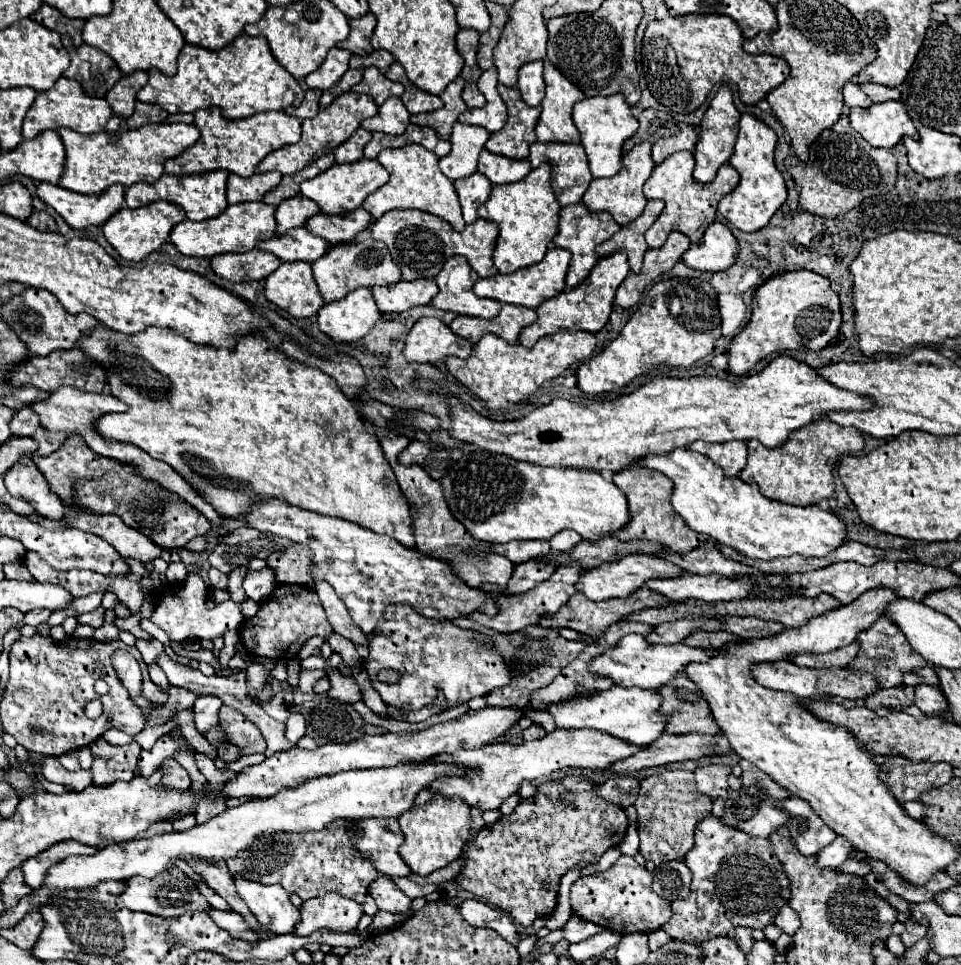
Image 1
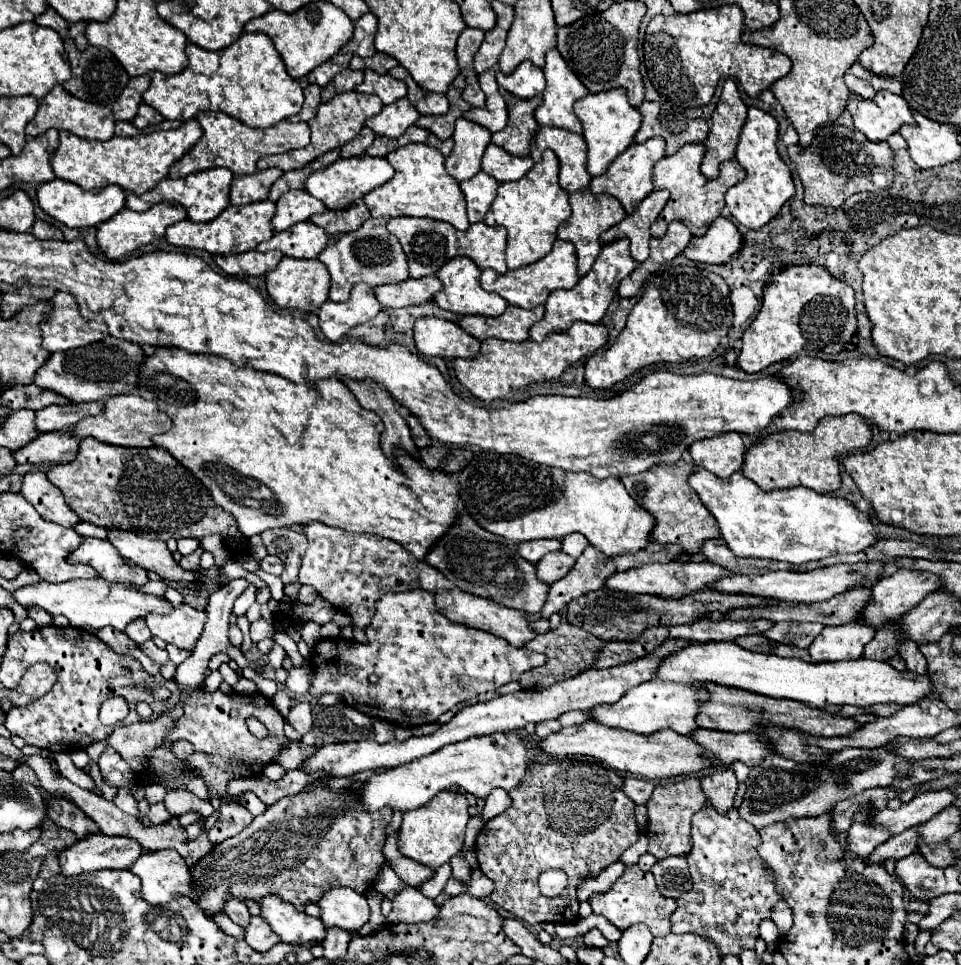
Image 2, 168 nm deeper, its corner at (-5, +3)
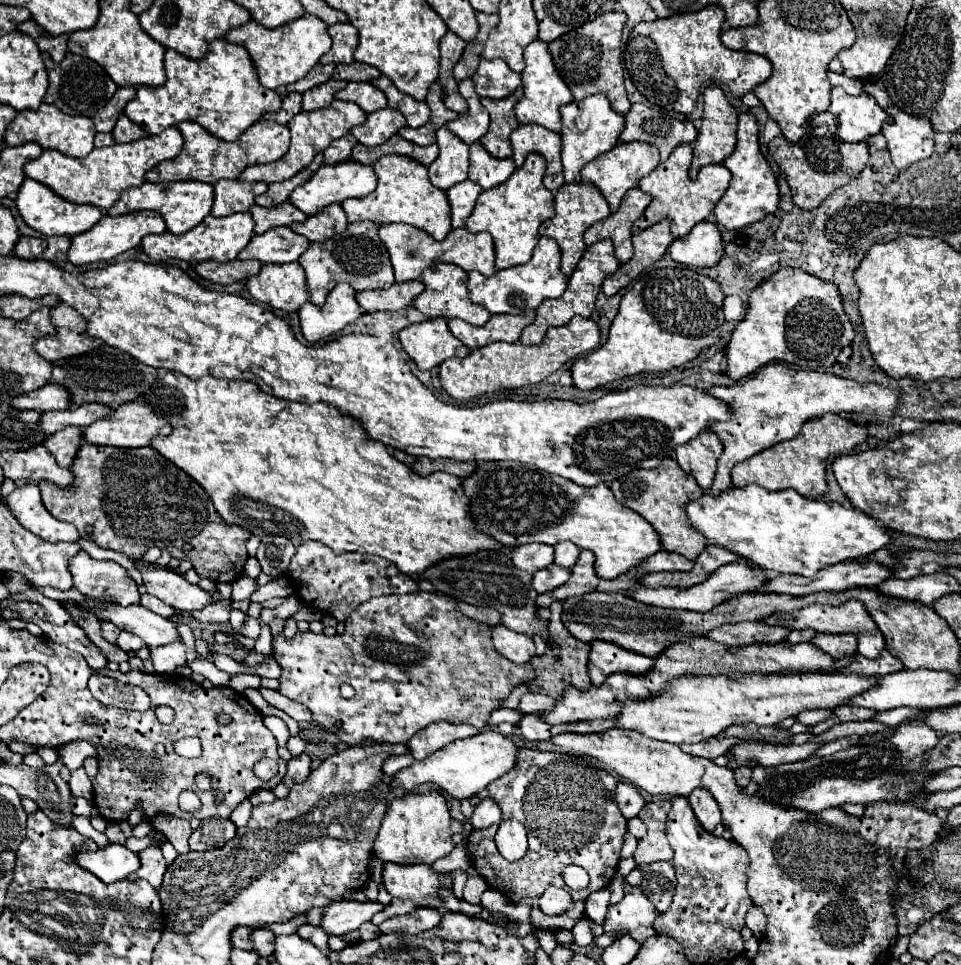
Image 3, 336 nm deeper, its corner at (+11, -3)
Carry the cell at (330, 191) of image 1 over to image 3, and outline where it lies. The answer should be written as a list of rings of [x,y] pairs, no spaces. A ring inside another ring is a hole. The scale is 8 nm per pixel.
[[[352,160],[340,162],[340,164],[322,164],[318,168],[318,172],[308,182],[294,188],[294,192],[290,194],[290,202],[296,208],[300,208],[304,214],[314,216],[314,214],[322,212],[332,202],[340,204],[348,198],[360,198],[360,196],[370,194],[376,188],[376,182],[378,182],[378,178],[376,178],[372,166],[364,166],[364,164],[358,164]]]

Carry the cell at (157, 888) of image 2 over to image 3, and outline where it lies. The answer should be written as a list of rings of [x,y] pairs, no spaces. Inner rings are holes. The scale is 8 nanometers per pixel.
[[[148,846],[146,850],[142,850],[138,854],[140,858],[140,868],[128,876],[128,880],[148,880],[156,890],[160,890],[162,886],[162,876],[166,872],[166,860],[160,852],[160,848]]]

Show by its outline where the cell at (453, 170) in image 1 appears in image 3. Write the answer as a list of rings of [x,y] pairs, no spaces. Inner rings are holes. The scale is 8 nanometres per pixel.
[[[442,126],[436,136],[440,154],[428,166],[430,182],[440,190],[448,190],[468,176],[468,144],[452,134],[446,126]]]

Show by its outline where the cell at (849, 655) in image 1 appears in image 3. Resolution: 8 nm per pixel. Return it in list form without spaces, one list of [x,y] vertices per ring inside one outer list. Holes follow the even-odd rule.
[[[816,632],[812,644],[832,658],[846,658],[856,654],[856,636],[854,634],[822,634]]]

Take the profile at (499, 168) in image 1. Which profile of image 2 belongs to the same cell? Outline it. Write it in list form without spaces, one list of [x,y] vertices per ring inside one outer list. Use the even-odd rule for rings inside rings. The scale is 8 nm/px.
[[[488,144],[484,158],[482,158],[482,170],[488,176],[492,176],[496,182],[520,180],[532,166],[534,166],[534,160],[530,156],[526,158],[510,156],[496,144]]]

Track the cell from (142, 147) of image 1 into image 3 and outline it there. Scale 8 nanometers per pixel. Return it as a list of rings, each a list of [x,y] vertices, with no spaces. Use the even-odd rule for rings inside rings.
[[[168,128],[156,136],[144,140],[112,144],[108,148],[94,148],[86,158],[70,158],[58,150],[44,150],[40,158],[28,162],[26,176],[46,184],[58,196],[76,202],[76,204],[94,204],[102,210],[108,210],[116,204],[126,188],[144,184],[144,174],[162,160],[174,158],[182,150],[182,134],[178,128]]]

